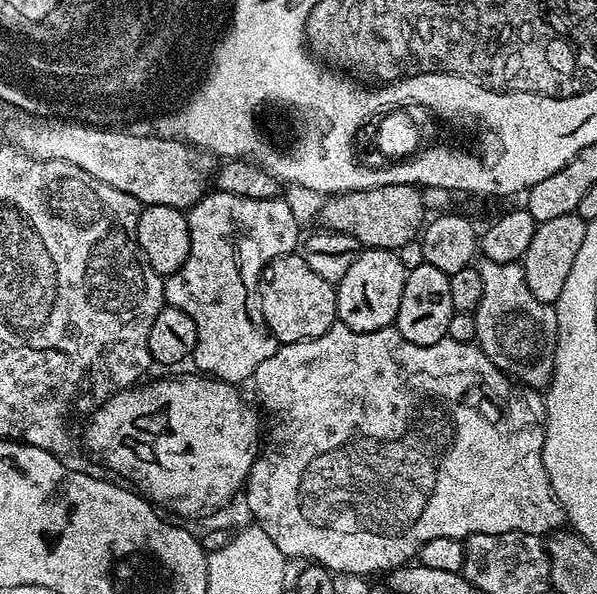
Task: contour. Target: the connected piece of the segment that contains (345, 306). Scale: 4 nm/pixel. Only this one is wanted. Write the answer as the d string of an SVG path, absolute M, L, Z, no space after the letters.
M364 248L354 266L350 266L335 285L339 323L350 326L355 332L373 332L389 327L398 314L398 302L402 302L405 275L406 269L393 249Z

